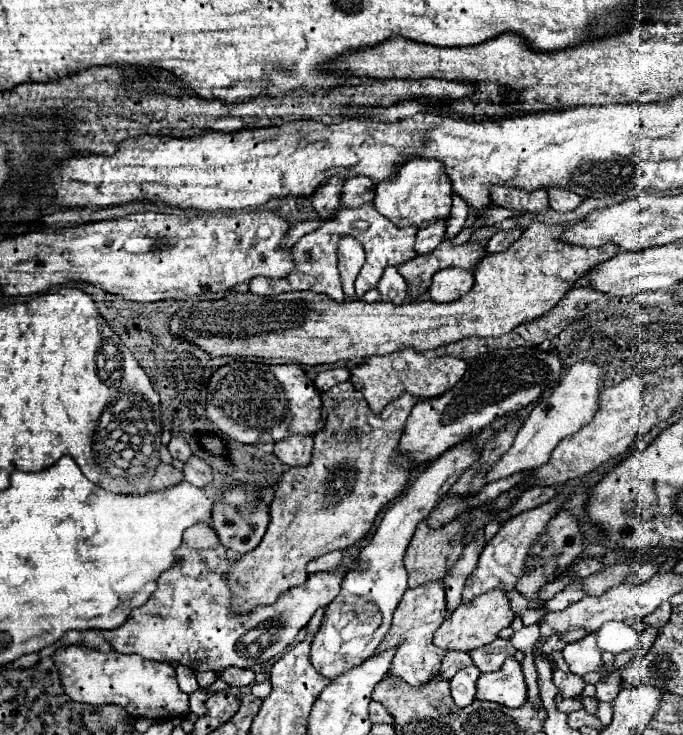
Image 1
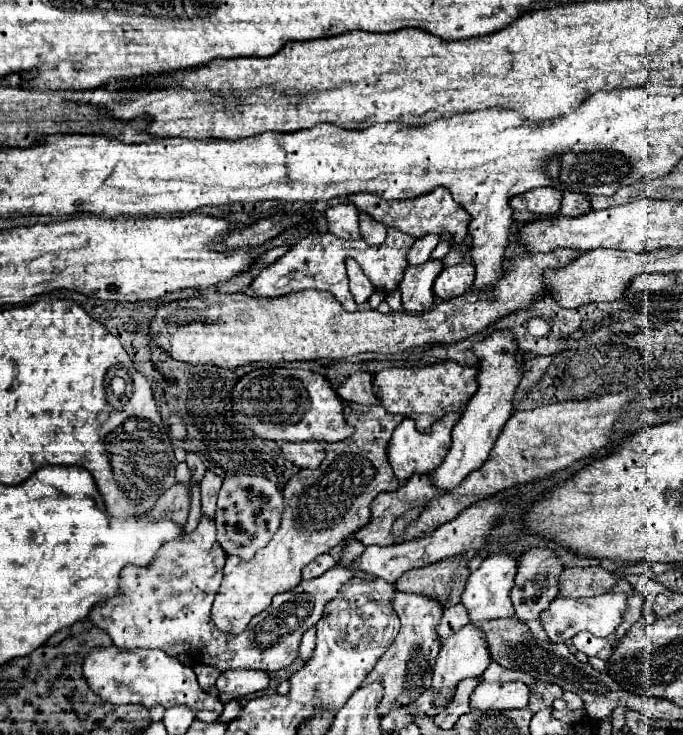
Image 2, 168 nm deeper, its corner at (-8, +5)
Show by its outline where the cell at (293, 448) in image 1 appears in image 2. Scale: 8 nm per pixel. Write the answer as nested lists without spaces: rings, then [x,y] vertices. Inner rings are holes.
[[[306,441],[306,443],[282,443],[282,455],[294,463],[300,469],[316,469],[326,457],[324,445],[318,441]]]

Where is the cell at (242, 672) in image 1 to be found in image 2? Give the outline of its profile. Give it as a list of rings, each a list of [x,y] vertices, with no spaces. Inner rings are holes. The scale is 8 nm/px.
[[[236,669],[236,671],[224,671],[216,681],[216,689],[220,693],[220,701],[230,703],[234,699],[244,699],[252,693],[266,691],[268,683],[270,677],[264,671]]]

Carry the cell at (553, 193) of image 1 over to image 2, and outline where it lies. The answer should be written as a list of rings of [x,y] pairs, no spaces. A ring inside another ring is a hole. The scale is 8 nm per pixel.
[[[564,193],[560,213],[564,217],[580,217],[590,211],[590,201],[582,193]]]

